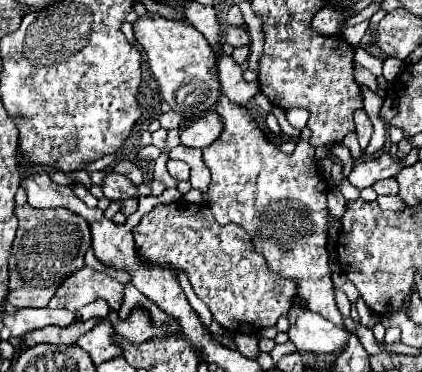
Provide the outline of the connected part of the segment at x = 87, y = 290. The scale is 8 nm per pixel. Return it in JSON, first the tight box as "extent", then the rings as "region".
{"extent":[48,267,130,311],"region":[[[82,267],[60,285],[48,307],[72,311],[102,297],[112,309],[118,309],[126,283],[130,283],[130,275],[126,271],[106,267],[106,273],[98,273],[90,267]]]}

